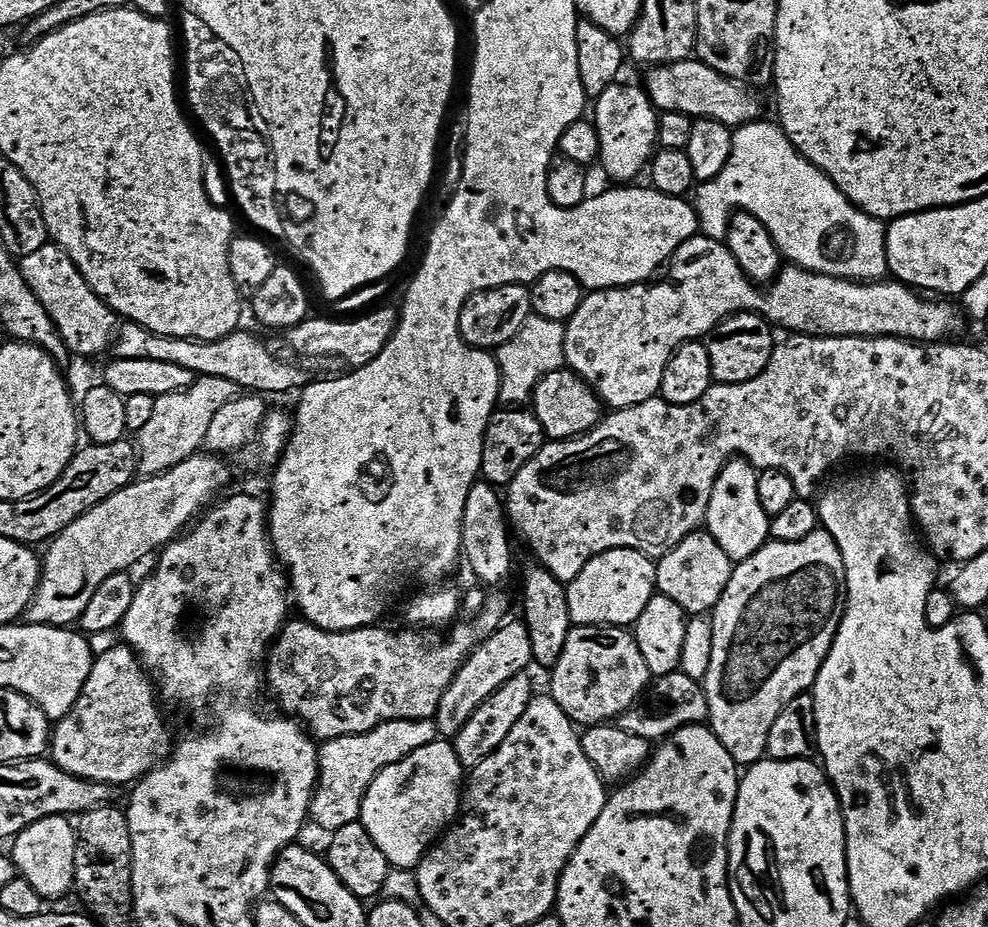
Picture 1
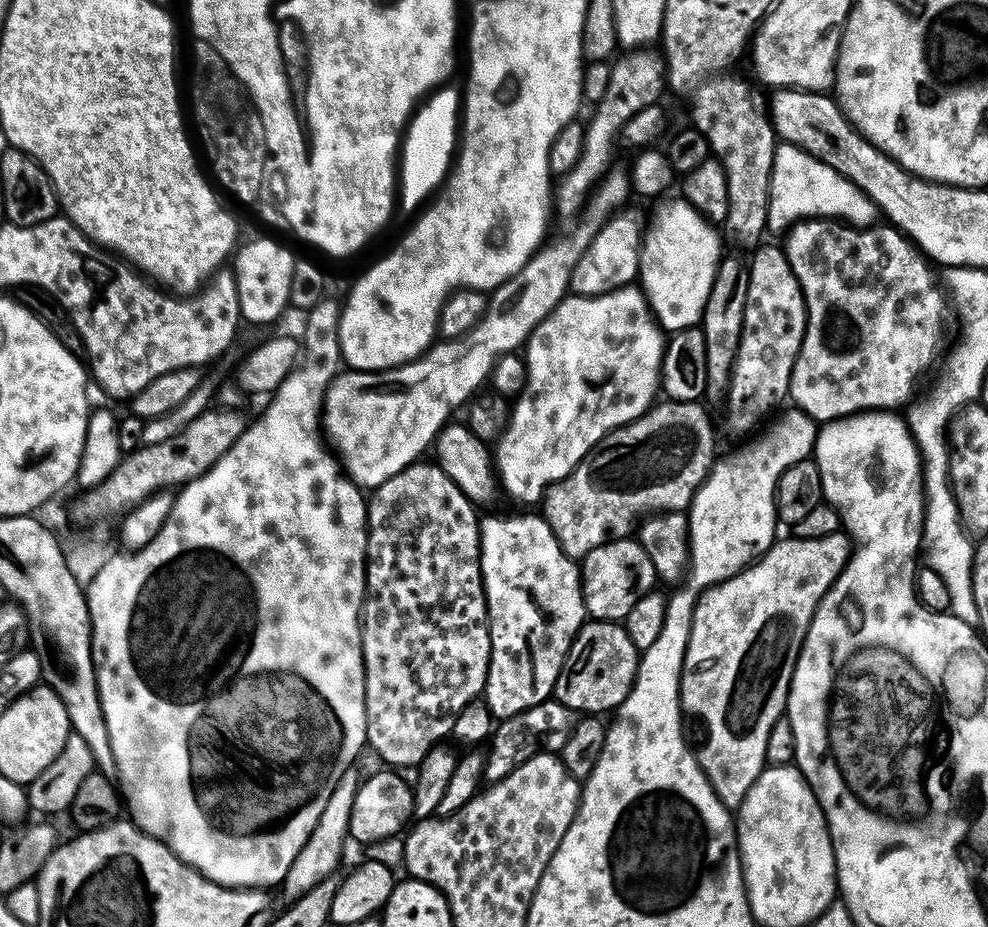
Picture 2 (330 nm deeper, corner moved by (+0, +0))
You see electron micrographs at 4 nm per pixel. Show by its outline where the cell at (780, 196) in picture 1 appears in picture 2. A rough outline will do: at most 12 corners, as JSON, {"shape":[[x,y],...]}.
{"shape":[[793,144],[777,147],[769,233],[805,220],[877,223],[857,184]]}

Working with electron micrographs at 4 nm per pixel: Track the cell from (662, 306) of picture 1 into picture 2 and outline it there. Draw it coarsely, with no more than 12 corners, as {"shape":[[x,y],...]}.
{"shape":[[639,287],[572,294],[526,345],[494,448],[539,505],[661,395]]}

